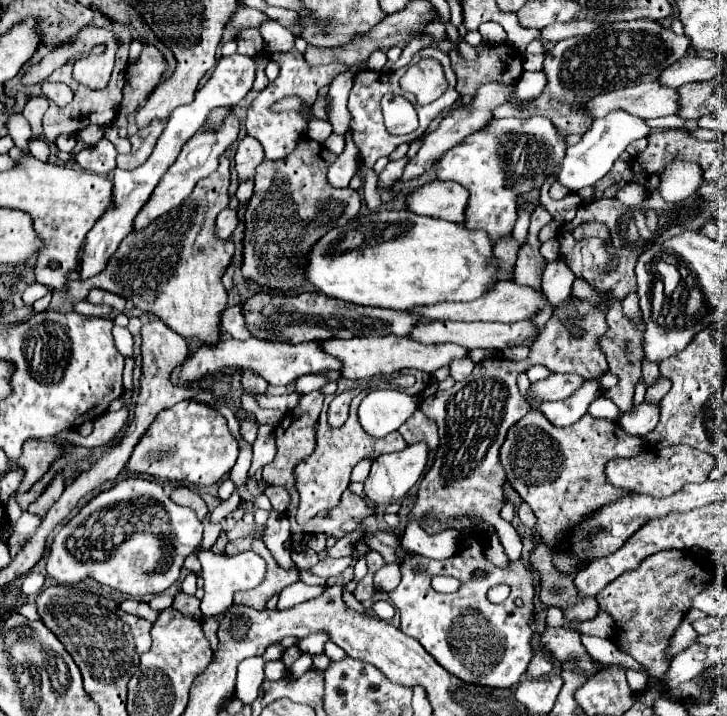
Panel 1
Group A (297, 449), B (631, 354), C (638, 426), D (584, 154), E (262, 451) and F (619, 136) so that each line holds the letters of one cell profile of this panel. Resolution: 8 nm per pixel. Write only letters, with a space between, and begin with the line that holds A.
A
B
C
D F
E

